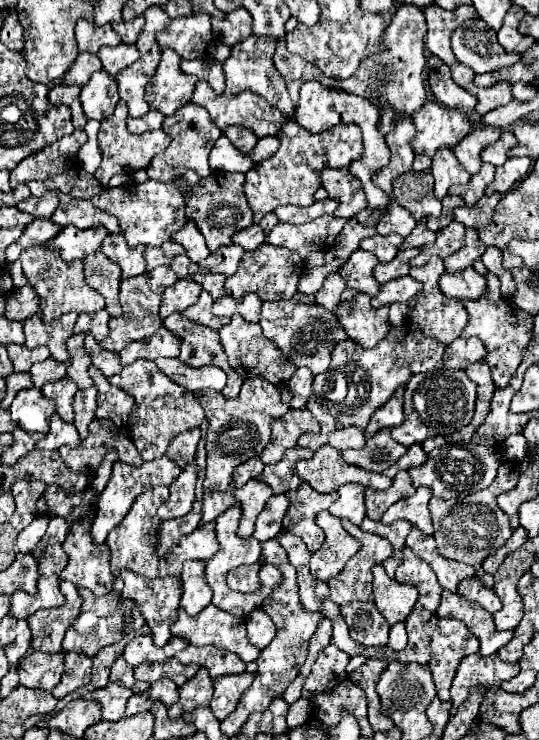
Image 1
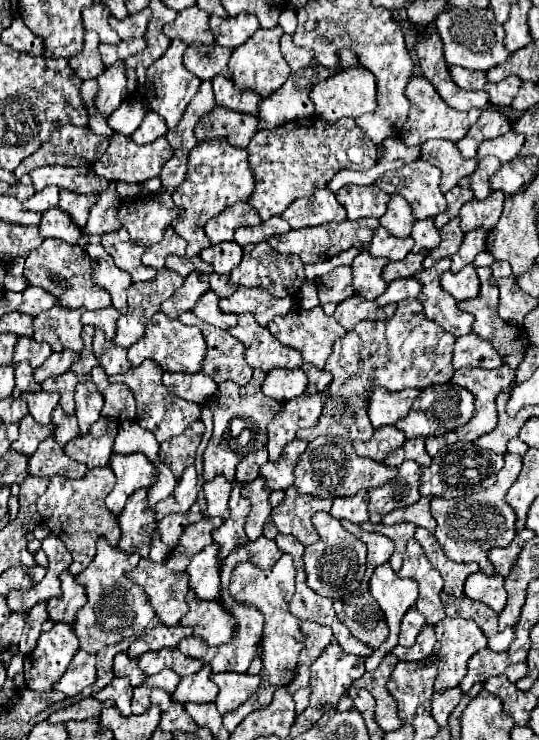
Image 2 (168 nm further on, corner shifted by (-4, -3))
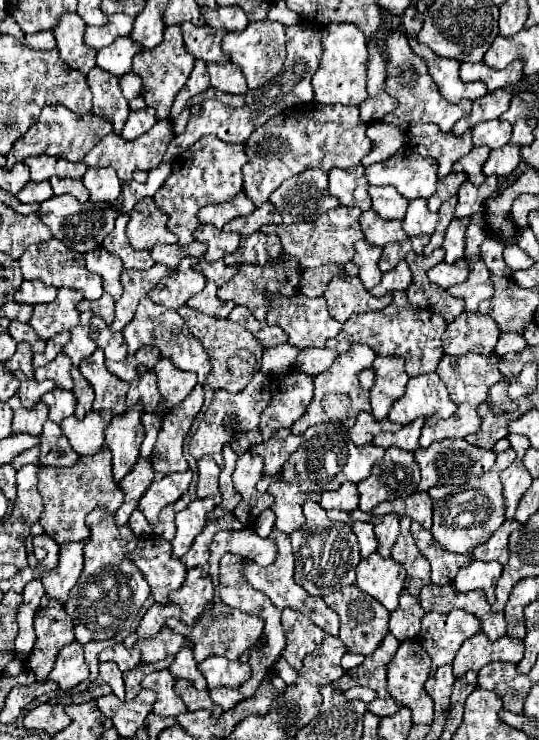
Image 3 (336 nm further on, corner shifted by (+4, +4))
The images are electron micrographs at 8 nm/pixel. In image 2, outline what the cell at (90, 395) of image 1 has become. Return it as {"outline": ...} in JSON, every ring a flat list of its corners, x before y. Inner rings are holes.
{"outline":[[90,380,78,382,78,386,76,386,76,418,78,418,82,434,86,434,90,430,90,426,100,418,102,404,104,404,104,400,102,400,98,388]]}

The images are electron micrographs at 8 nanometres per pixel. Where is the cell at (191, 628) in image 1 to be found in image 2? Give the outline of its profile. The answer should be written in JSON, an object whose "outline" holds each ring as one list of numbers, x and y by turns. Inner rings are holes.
{"outline":[[190,590,186,602,190,610,180,624,192,626,194,634,206,640,210,646,226,644,234,636,234,618,218,604,218,600,196,600,196,594]]}

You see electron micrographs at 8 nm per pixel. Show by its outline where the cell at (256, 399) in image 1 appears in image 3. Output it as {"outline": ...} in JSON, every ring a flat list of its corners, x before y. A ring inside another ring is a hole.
{"outline":[[256,373,250,379,250,383,246,385,246,389,242,389,238,393,216,389,212,403,200,421,200,427,196,429,196,433,190,439,190,455,194,459,202,459,202,457,210,455,222,467,224,465,222,447,226,443,232,443,240,431,242,433,256,431,258,423,260,423,260,413,268,407,268,403,270,403,270,379,262,373]]}

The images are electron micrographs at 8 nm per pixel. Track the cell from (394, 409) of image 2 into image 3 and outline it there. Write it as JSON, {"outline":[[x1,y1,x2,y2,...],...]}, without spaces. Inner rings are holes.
{"outline":[[376,357,374,361,374,385,370,389,370,403,372,415,376,421,388,417,394,401,404,395,408,375,404,371,404,359,390,359,390,357]]}

